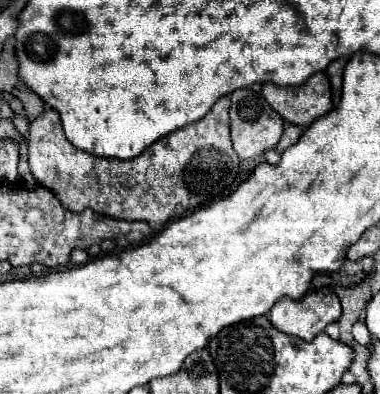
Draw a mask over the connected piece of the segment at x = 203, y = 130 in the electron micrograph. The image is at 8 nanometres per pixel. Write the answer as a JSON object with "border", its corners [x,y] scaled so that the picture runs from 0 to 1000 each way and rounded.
{"border":[[[574,251],[526,307],[400,363],[389,383],[342,409],[274,404],[200,378],[168,343],[153,282],[121,277],[79,312],[79,434],[100,470],[132,480],[179,536],[242,530],[300,556],[384,561],[405,586],[421,586],[447,556],[584,500],[616,464],[632,404],[605,353],[600,277],[605,251]]]}

